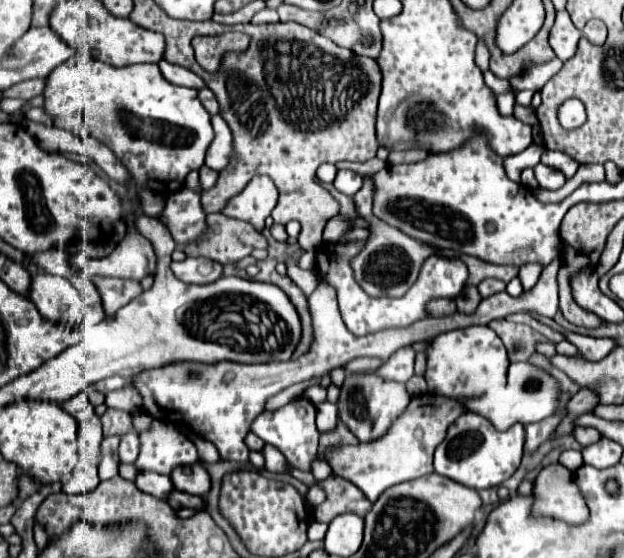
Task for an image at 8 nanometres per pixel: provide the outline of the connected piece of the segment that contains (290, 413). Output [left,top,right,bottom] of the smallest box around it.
[250,396,318,472]

